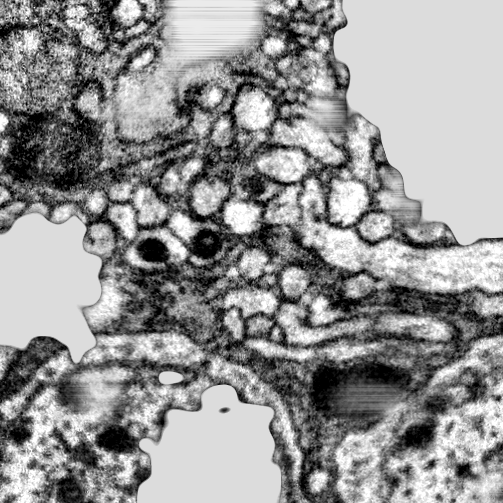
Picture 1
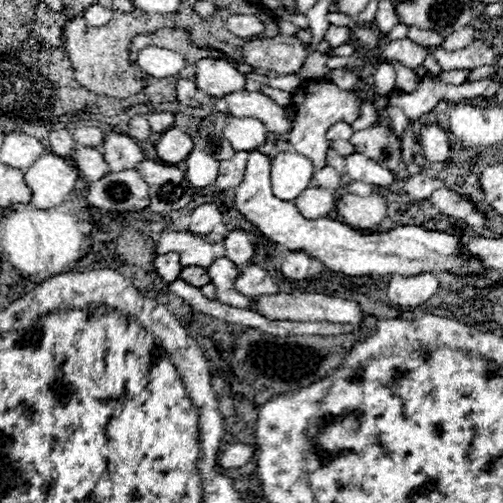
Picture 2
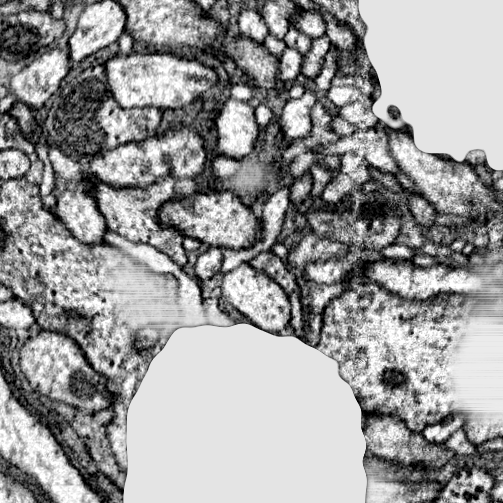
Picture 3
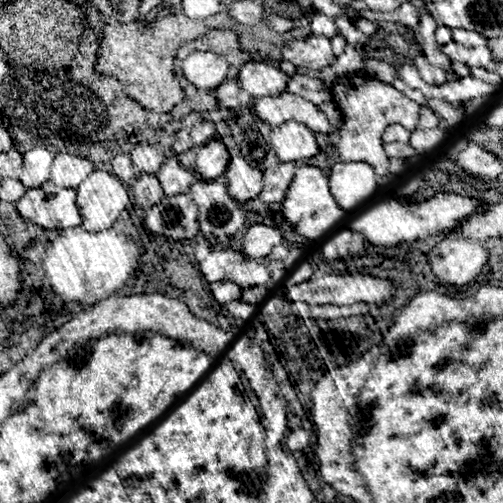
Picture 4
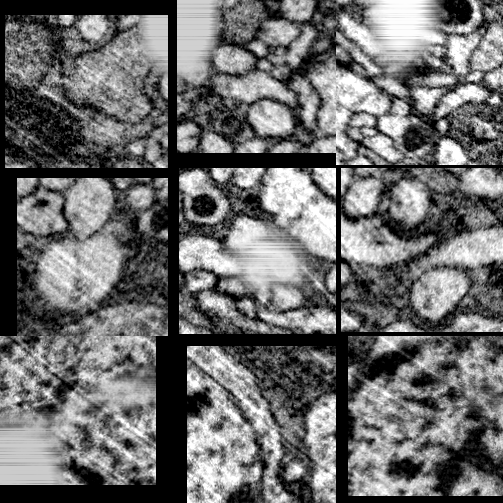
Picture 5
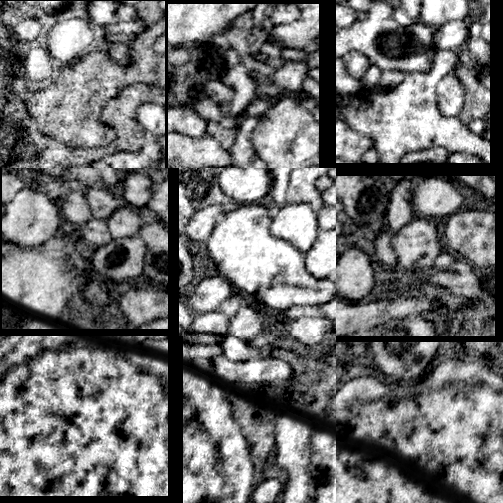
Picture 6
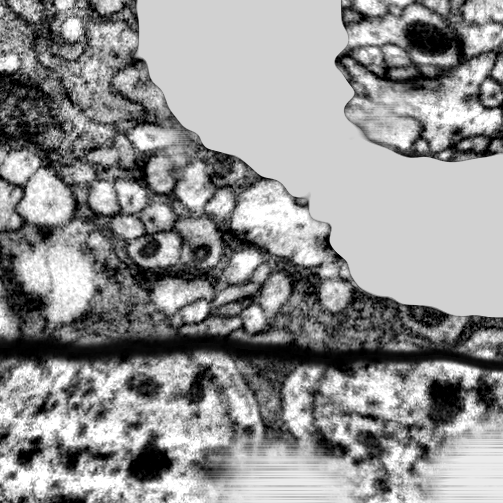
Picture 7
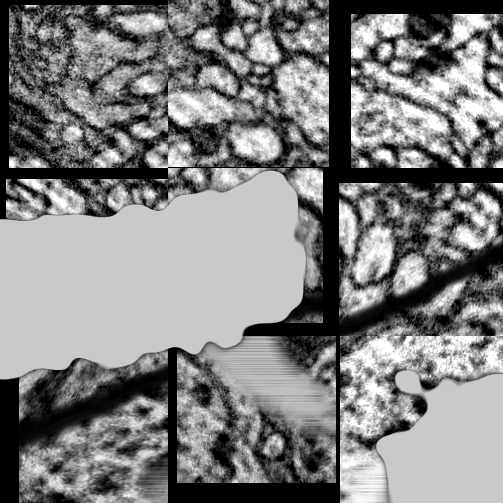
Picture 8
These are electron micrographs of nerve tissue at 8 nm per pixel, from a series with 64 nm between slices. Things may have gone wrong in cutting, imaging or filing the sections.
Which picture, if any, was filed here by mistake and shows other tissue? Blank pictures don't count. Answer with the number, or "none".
3

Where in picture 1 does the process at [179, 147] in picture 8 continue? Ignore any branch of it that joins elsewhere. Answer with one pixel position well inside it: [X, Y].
[244, 219]

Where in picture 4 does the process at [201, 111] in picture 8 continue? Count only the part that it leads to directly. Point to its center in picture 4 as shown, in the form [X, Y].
[286, 108]

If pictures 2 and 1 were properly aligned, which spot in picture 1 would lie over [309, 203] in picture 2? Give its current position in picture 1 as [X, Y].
[373, 228]

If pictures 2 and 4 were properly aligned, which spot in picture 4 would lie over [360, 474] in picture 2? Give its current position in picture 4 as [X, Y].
[412, 452]

